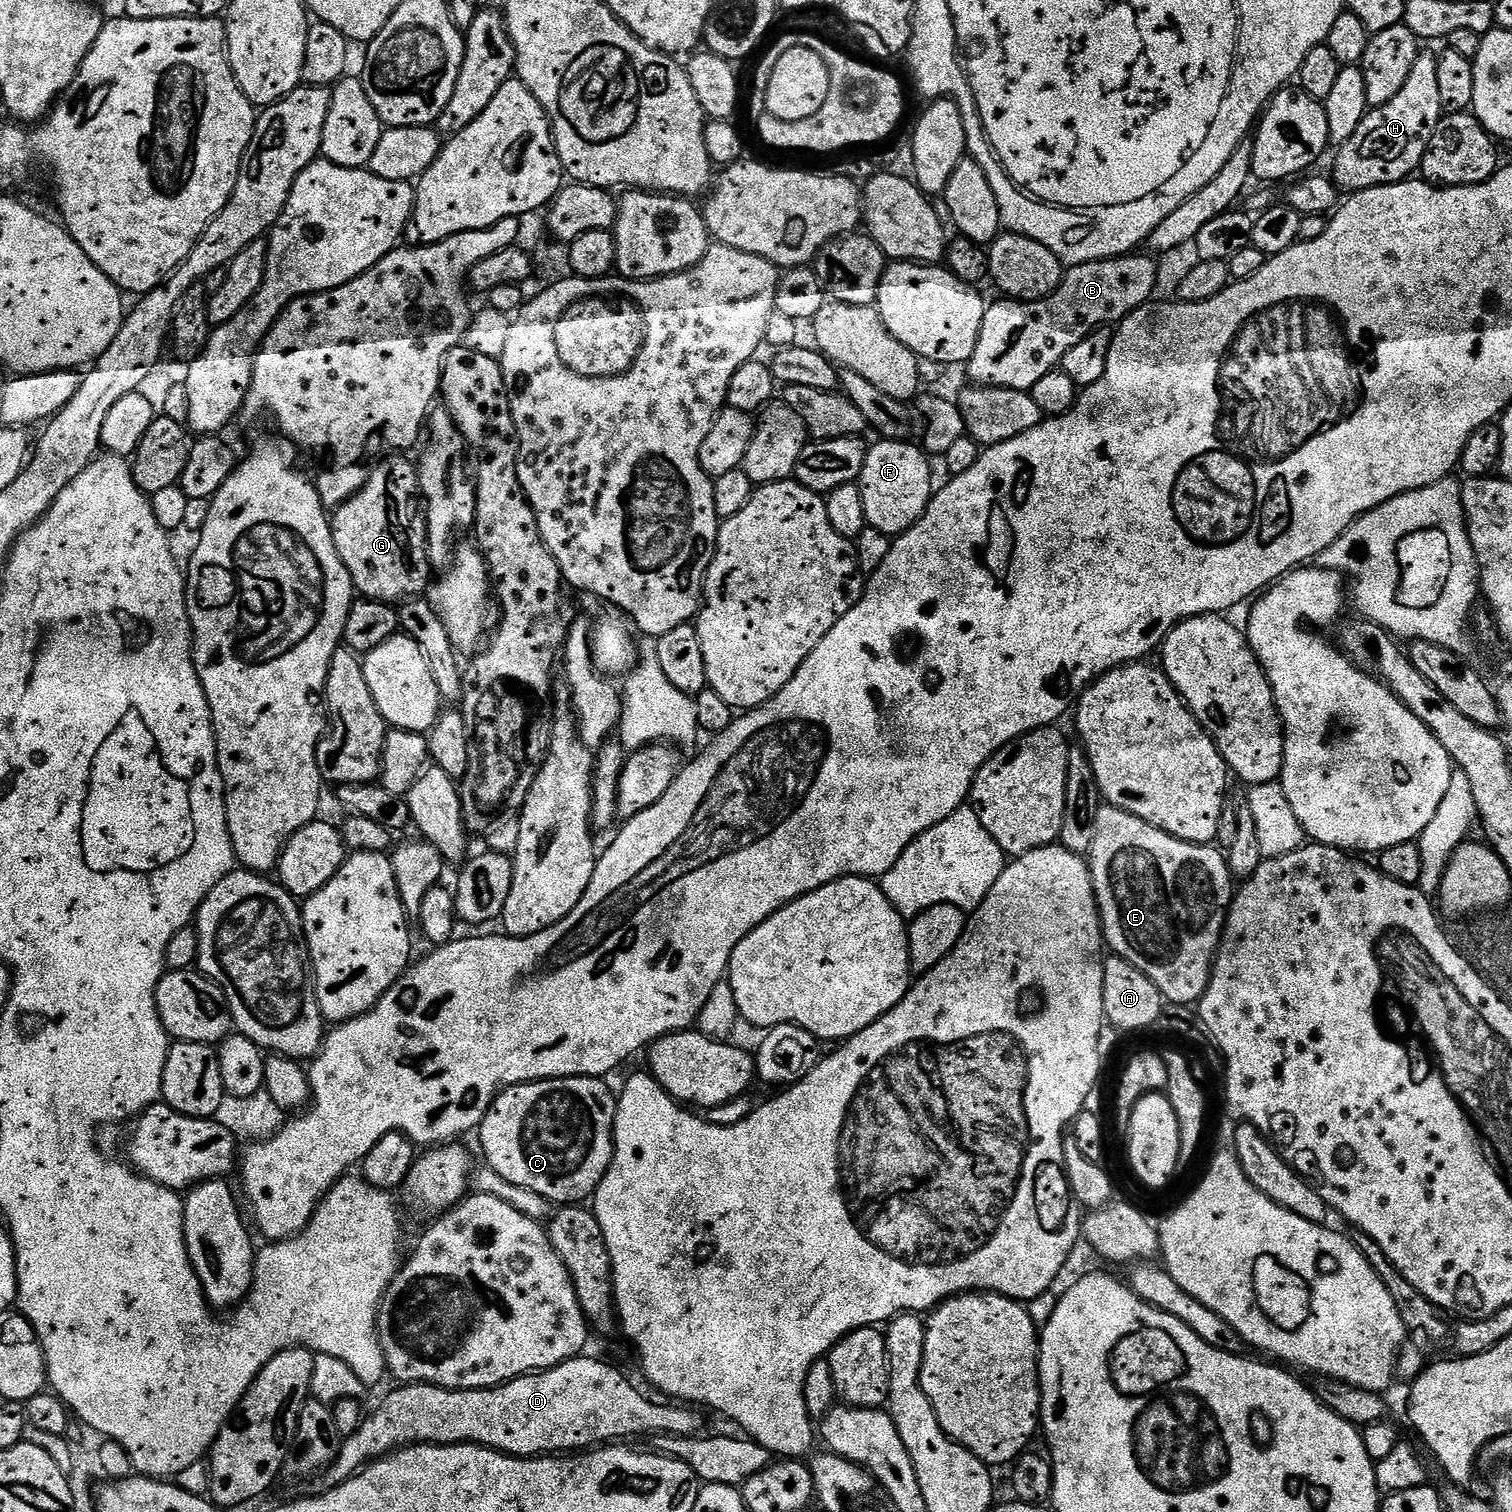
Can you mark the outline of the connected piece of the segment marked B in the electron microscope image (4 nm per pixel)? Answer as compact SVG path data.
M1140 255L1073 264L1065 271L1056 291L1043 300L1021 302L1000 298L989 303L978 346L970 361L971 383L986 388L1013 388L1028 392L1042 374L1059 365L1070 346L1078 346L1082 338L1097 328L1119 325L1134 310L1144 307L1153 299L1156 264L1151 255Z

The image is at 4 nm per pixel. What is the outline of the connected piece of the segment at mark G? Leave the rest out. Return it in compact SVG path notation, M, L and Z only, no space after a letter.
M393 454L381 459L373 467L372 477L364 489L341 504L330 516L334 546L338 550L338 558L342 558L350 574L353 589L361 597L391 606L419 597L424 591L427 593L428 579L434 575L428 559L428 521L422 507L420 474L417 465L413 461L411 464L406 457L404 454Z

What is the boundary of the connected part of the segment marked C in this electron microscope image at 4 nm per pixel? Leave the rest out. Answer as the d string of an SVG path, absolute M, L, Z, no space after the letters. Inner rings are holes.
M563 1076L557 1080L532 1080L529 1084L516 1084L513 1088L505 1088L496 1101L490 1106L486 1118L480 1124L478 1137L480 1136L480 1148L484 1151L487 1167L493 1168L506 1182L514 1182L514 1186L526 1186L526 1190L534 1190L534 1194L542 1194L547 1200L556 1206L576 1206L584 1199L591 1197L596 1187L602 1182L602 1178L612 1165L612 1127L616 1121L616 1105L618 1103L614 1092L604 1085L603 1079L595 1076Z

